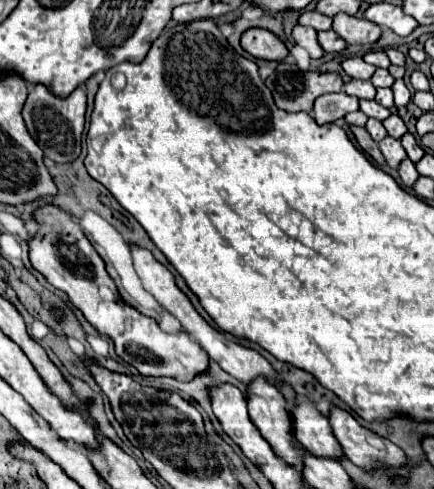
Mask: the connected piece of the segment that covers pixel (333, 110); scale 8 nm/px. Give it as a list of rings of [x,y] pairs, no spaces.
[[[343,91],[331,93],[331,95],[321,95],[315,101],[315,121],[319,125],[333,123],[339,117],[345,117],[347,113],[357,111],[357,109],[359,109],[359,99],[351,97],[351,95],[343,93]]]

